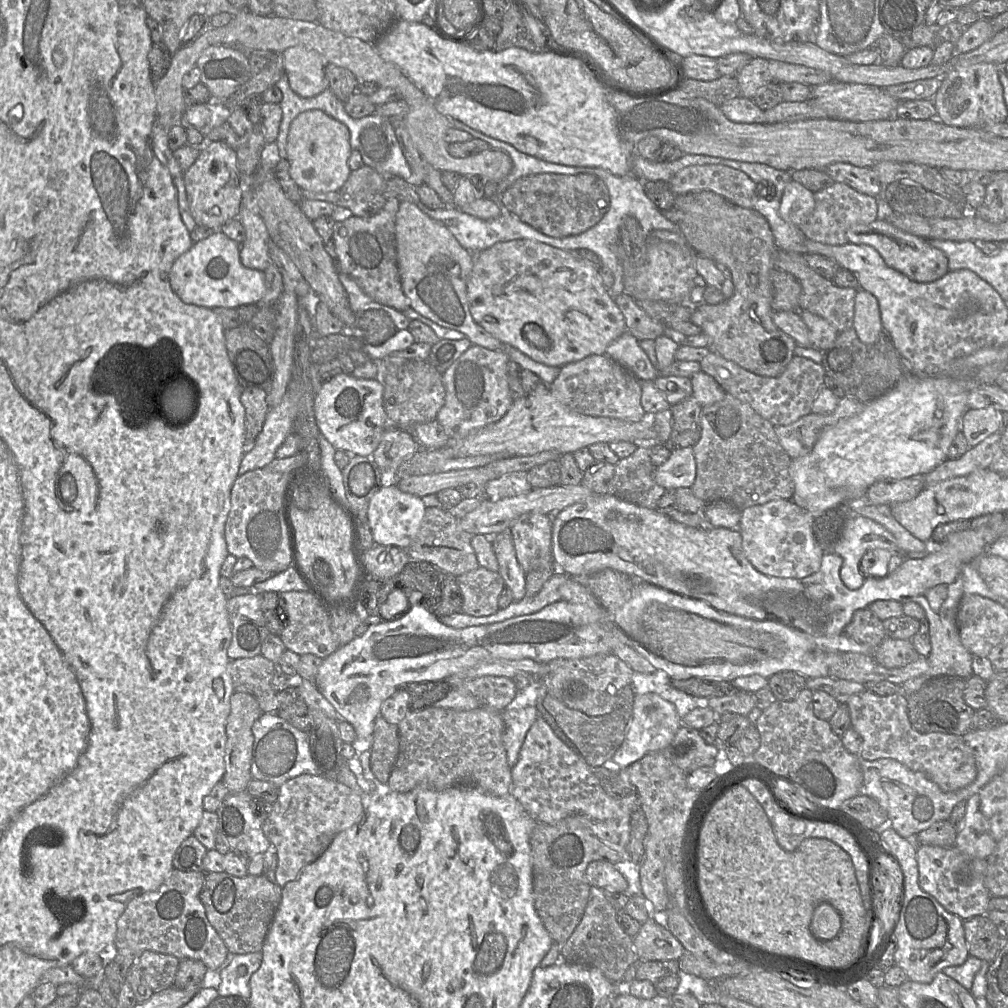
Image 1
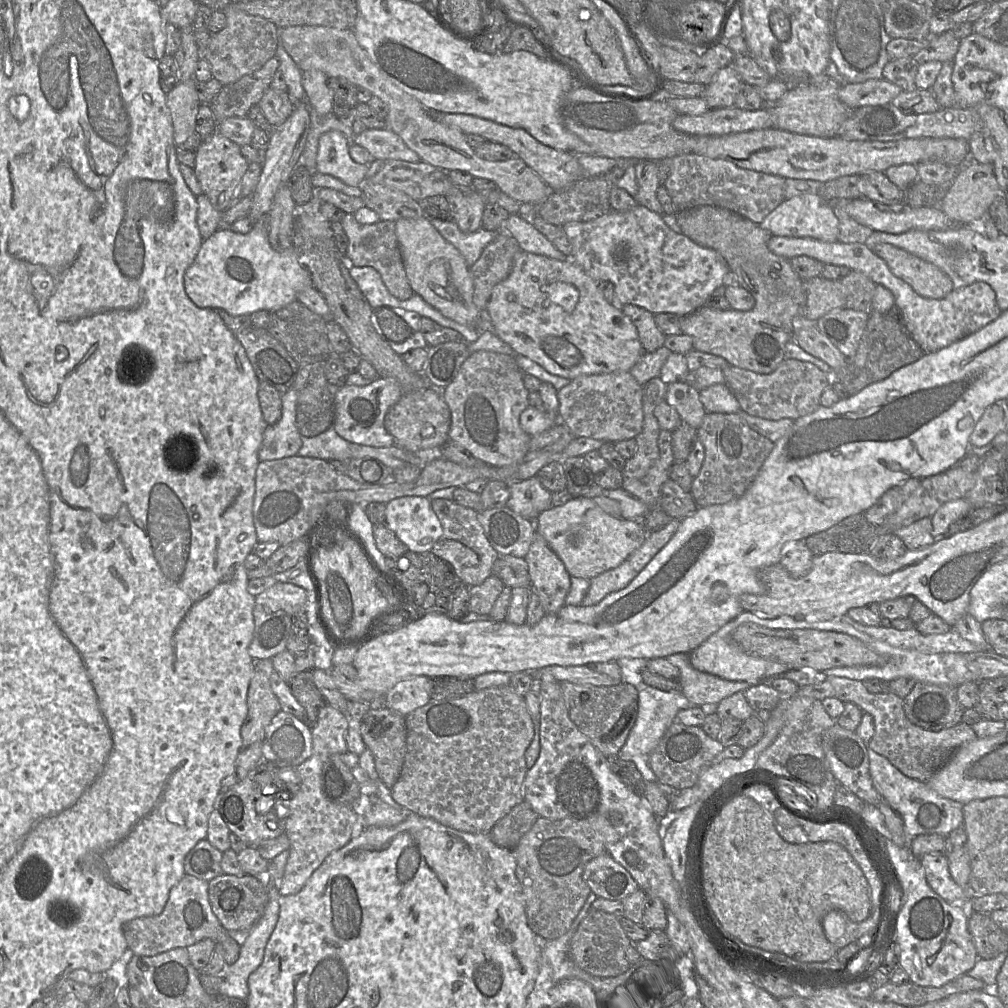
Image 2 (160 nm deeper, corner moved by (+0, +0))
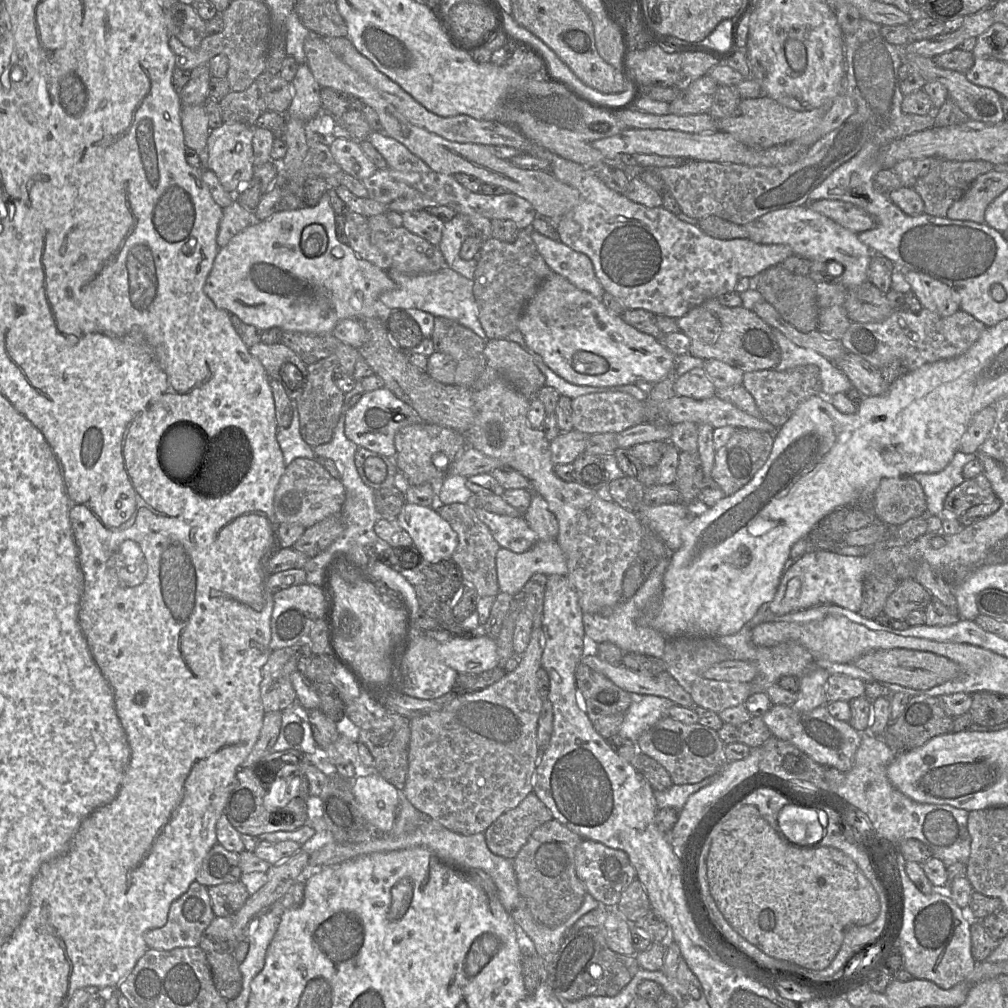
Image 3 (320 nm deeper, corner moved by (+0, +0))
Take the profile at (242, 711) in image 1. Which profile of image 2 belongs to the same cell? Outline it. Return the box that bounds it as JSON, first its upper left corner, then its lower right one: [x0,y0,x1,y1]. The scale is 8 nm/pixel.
[241,659,281,748]

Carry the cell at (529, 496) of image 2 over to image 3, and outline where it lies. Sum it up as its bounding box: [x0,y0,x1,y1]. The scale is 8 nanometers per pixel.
[522,492,559,541]

